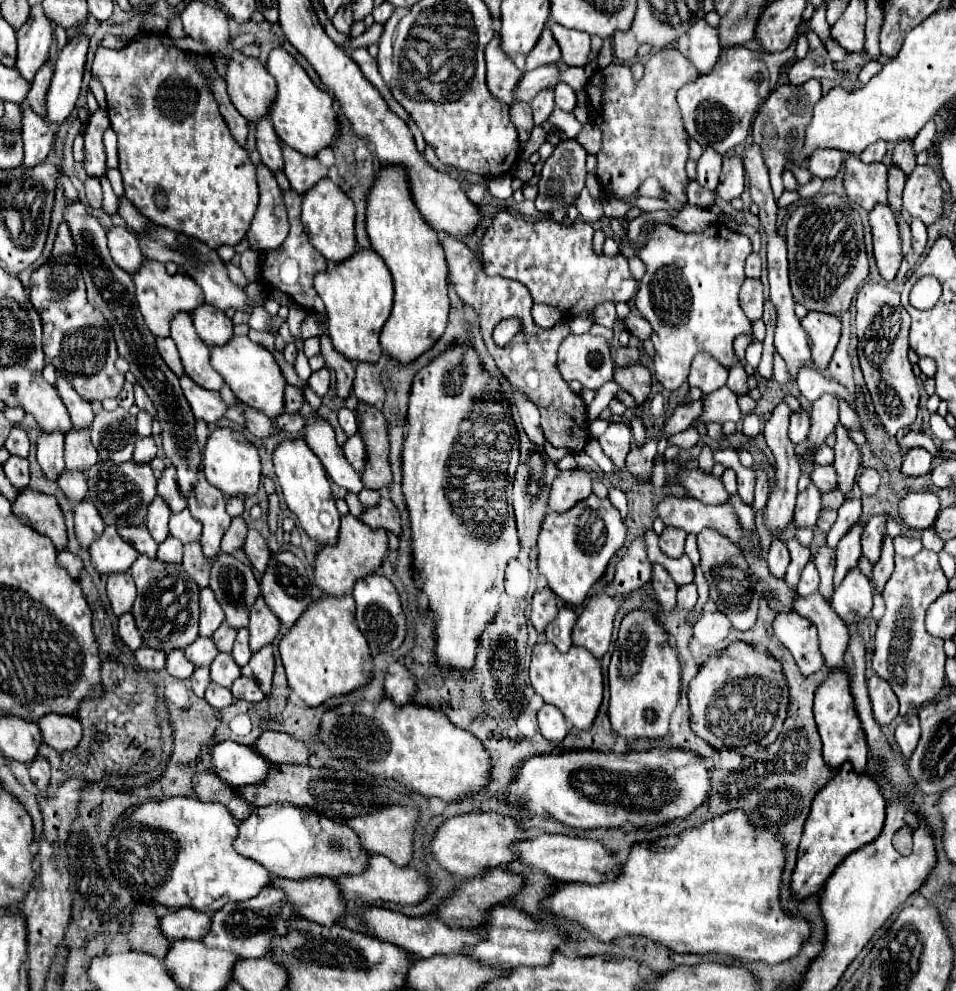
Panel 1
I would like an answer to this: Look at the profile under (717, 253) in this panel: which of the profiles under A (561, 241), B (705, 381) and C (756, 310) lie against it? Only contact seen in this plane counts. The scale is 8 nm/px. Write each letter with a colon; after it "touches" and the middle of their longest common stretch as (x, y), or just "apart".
A: touches (636, 289)
B: touches (710, 356)
C: touches (740, 303)

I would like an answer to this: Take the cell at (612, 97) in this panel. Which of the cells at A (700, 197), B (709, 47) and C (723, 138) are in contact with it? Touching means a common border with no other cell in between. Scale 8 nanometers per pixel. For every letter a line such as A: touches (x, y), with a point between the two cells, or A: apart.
A: touches (685, 192)
B: touches (687, 59)
C: touches (679, 106)

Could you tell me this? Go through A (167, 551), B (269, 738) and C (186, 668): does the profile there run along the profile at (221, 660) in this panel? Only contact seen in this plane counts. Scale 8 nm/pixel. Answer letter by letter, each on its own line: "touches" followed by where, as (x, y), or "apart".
A: apart
B: apart
C: apart

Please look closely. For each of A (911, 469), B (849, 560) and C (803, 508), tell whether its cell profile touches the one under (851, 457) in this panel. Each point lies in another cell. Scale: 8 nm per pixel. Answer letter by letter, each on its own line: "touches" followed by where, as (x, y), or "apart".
A: apart
B: apart
C: apart

